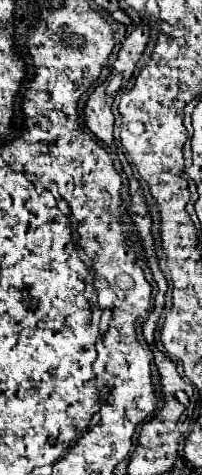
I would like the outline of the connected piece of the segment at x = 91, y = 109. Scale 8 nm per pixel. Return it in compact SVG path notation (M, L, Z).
M97 86L85 106L85 124L101 142L116 150L113 136L115 116L111 112L111 106L113 106L113 96L105 94L103 86Z

